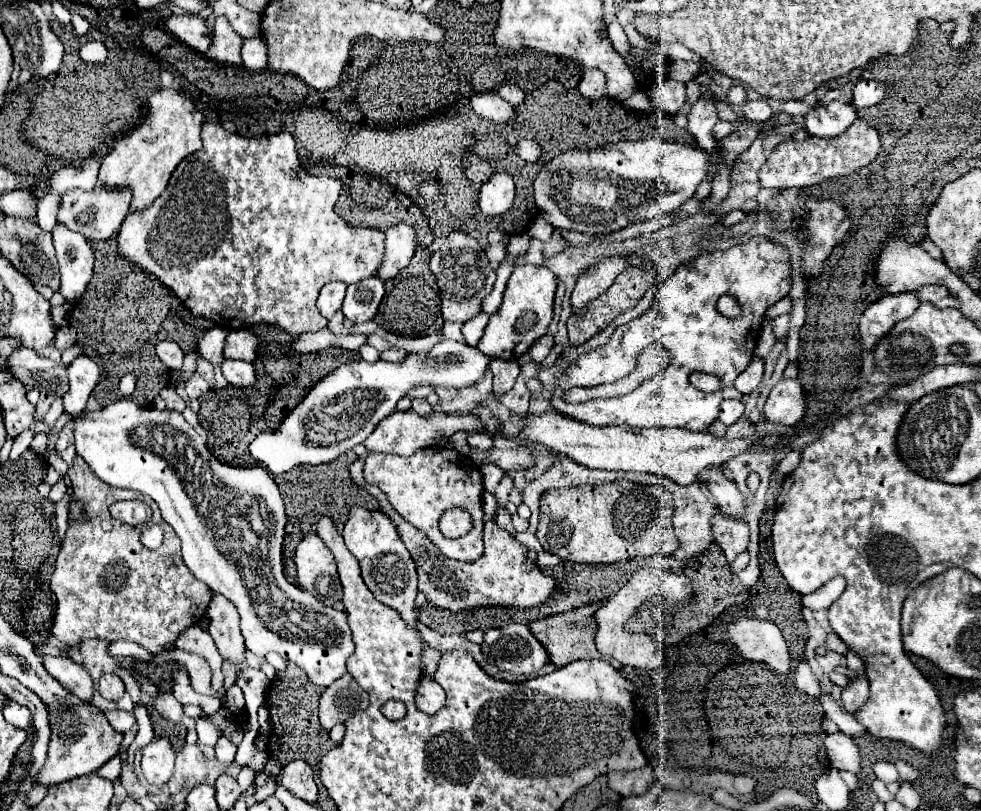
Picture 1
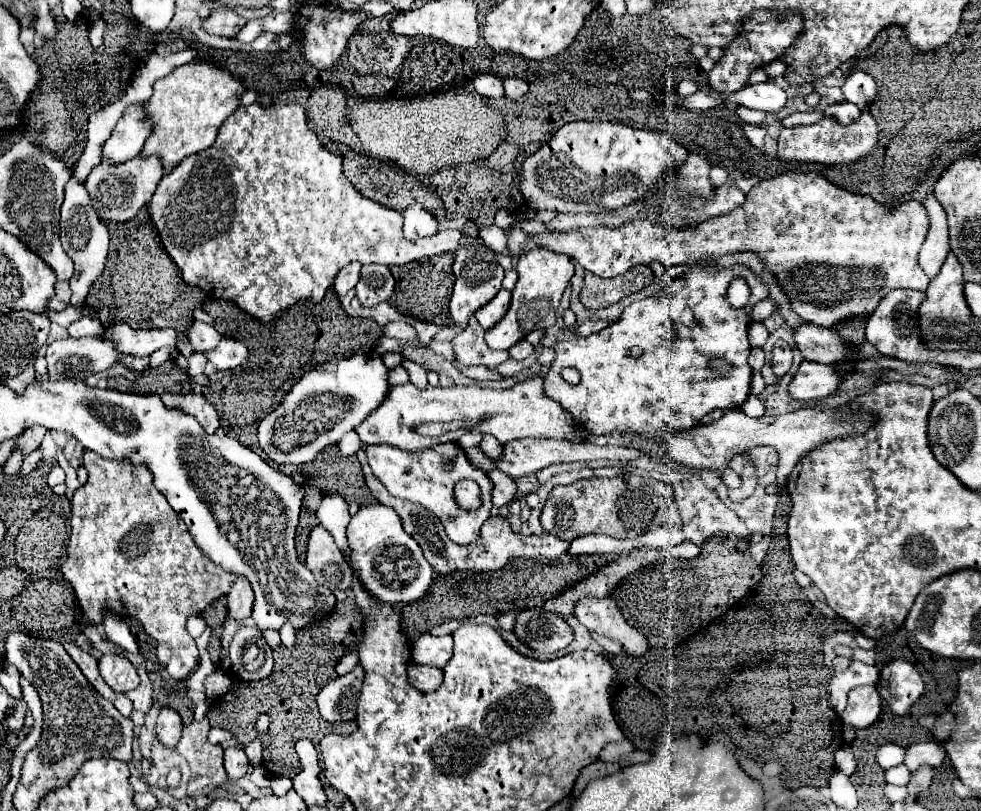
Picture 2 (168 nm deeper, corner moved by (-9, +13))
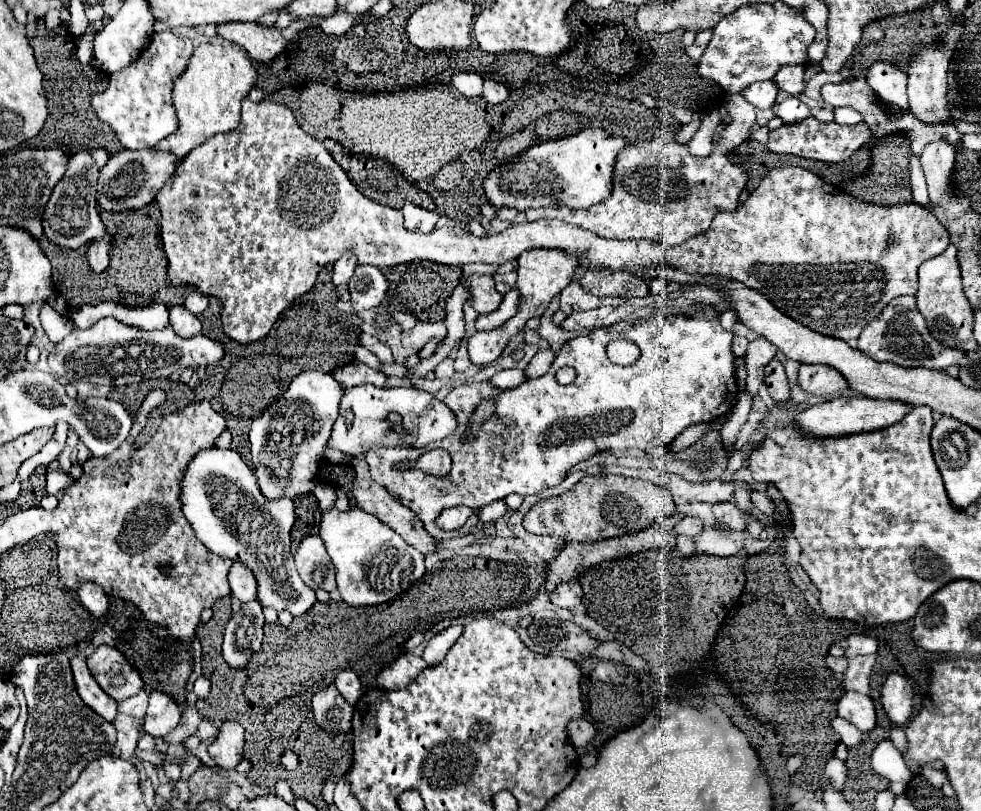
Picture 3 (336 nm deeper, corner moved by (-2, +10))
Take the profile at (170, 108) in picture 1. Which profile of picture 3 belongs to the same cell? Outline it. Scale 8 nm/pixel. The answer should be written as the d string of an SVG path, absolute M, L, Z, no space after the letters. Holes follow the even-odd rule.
M228 42L220 44L202 44L194 50L188 60L182 76L174 80L172 104L178 116L178 130L168 138L160 140L154 150L172 152L178 160L182 160L196 146L204 144L208 138L230 132L238 126L240 120L240 102L248 94L248 90L256 82L256 68L248 60L246 50L232 46Z

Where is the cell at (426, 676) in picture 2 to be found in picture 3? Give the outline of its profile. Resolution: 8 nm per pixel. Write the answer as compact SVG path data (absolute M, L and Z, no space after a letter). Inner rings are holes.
M402 654L394 664L390 664L388 668L384 668L378 674L378 686L384 690L402 690L406 688L410 682L414 682L414 678L426 668L428 664L424 662L422 656L414 656L414 654Z

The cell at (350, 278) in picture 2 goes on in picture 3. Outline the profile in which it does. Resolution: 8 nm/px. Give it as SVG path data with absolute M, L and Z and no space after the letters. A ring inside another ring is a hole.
M344 254L342 260L338 260L332 268L332 284L338 288L342 284L346 284L350 280L350 276L354 274L356 268L356 258L354 254Z

